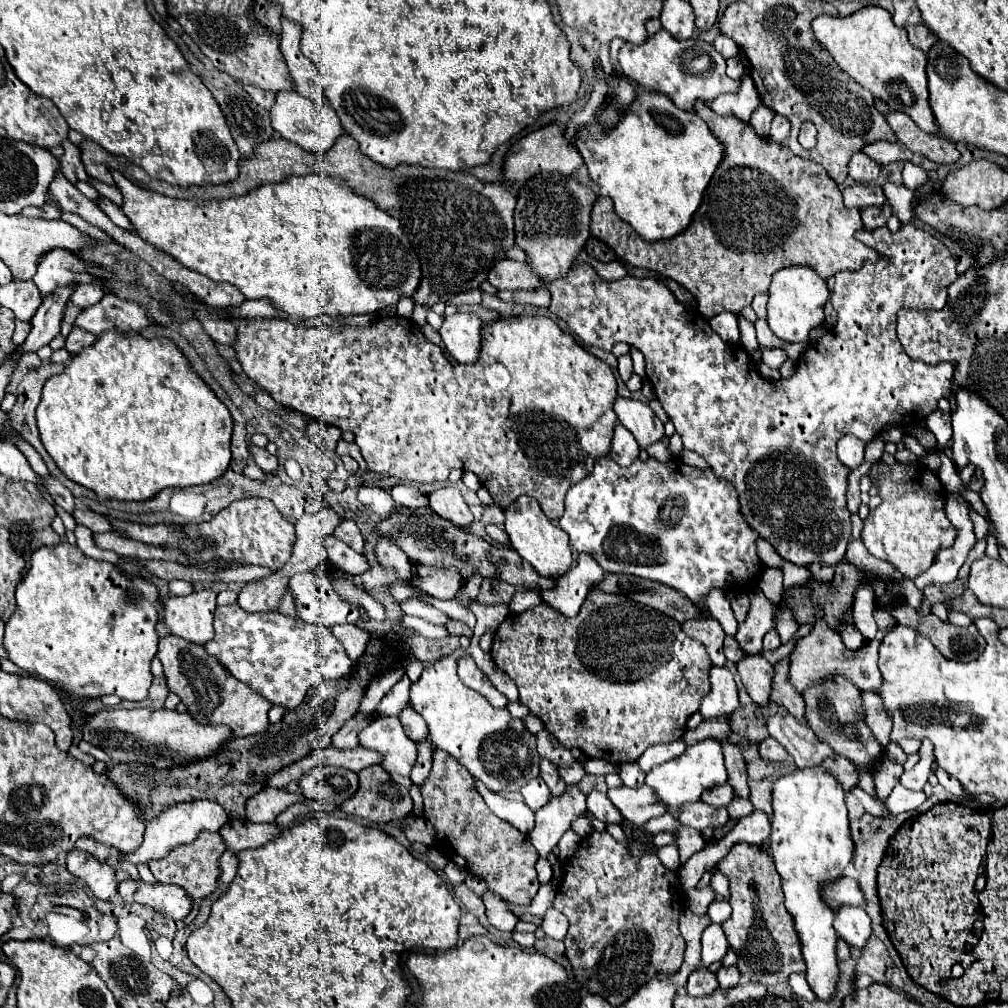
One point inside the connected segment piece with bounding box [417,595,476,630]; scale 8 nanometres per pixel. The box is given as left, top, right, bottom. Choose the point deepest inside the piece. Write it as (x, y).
(452, 608)

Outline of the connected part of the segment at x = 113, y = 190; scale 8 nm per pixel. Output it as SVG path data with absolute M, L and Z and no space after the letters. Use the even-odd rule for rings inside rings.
M90 178L89 182L99 193L101 193L101 195L103 195L103 197L111 199L115 205L119 205L119 203L121 203L121 195L119 195L117 187L109 186L93 178Z

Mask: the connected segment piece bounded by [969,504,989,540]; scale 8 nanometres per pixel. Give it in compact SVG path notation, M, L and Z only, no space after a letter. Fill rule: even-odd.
M969 504L970 512L969 516L973 522L974 533L978 540L986 537L988 534L989 526L985 518L974 511L971 504Z

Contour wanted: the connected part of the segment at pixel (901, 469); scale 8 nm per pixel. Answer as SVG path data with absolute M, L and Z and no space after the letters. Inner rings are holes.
M875 463L869 477L873 477L873 473L879 479L879 495L883 497L883 503L867 515L861 541L873 557L889 561L905 579L915 579L933 563L935 553L941 547L949 547L955 541L955 529L943 511L943 485L919 463L897 463L893 469L883 463Z

